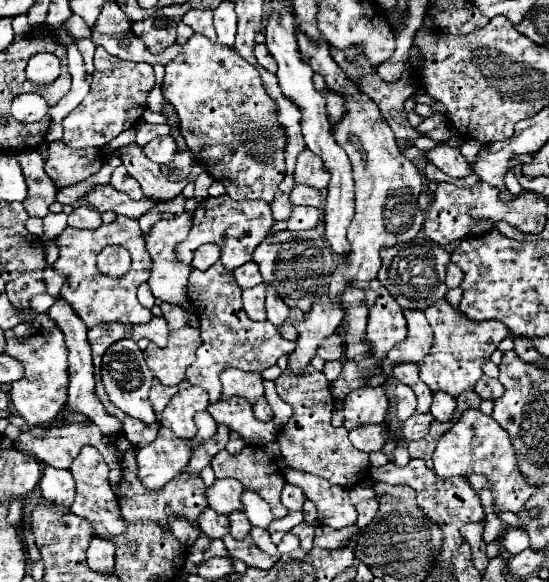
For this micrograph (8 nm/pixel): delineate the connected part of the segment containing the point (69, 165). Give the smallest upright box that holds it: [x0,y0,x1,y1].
[45,141,103,189]

